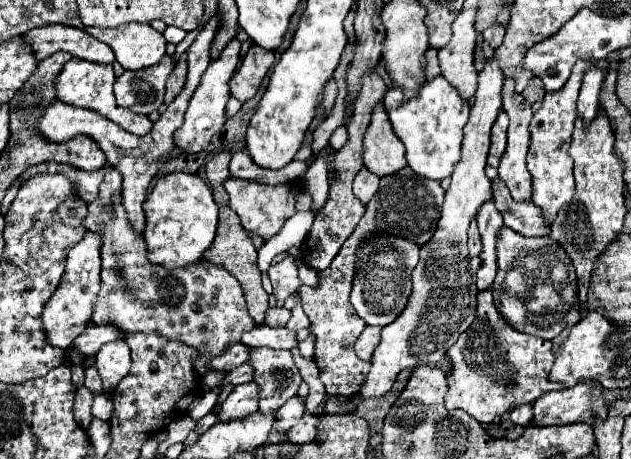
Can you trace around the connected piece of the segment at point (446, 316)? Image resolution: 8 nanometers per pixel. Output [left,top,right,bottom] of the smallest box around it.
[361,62,501,398]

